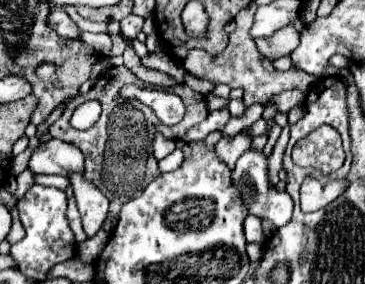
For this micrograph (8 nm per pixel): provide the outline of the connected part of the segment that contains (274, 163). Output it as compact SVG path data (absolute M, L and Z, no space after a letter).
M290 124L283 127L272 154L268 158L268 177L272 185L276 186L280 181L279 172L282 169L283 156L290 138Z

